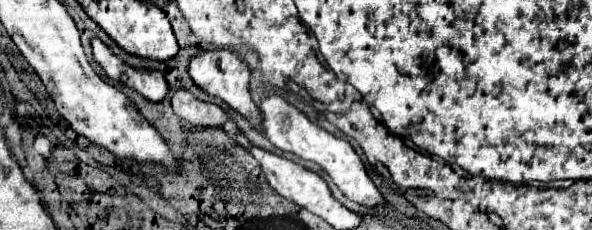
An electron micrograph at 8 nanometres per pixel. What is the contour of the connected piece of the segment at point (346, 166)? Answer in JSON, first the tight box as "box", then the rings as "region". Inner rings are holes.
{"box":[259,96,385,208],"region":[[[269,96],[259,104],[259,110],[263,114],[263,126],[265,126],[265,136],[281,150],[285,152],[293,152],[303,160],[315,162],[319,164],[329,176],[331,180],[337,184],[337,188],[353,202],[365,206],[365,208],[375,208],[375,206],[383,206],[385,198],[381,196],[381,192],[377,190],[377,186],[371,182],[371,178],[365,172],[365,166],[361,162],[361,158],[355,154],[355,150],[351,148],[351,144],[347,140],[335,138],[333,134],[325,132],[323,128],[319,128],[317,124],[313,124],[303,112],[299,112],[295,106],[291,106],[289,102],[285,102],[281,96]],[[289,118],[289,132],[283,132],[281,122]]]}

